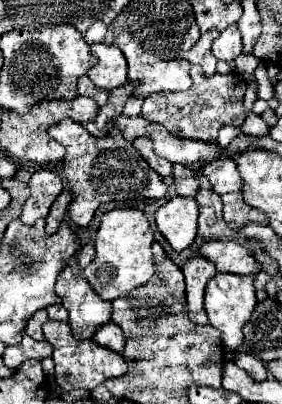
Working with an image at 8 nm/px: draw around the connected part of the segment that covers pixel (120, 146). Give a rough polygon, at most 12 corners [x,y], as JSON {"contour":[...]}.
{"contour":[[70,118],[66,148],[70,220],[104,202],[160,200],[168,186],[118,128],[96,138]]}

